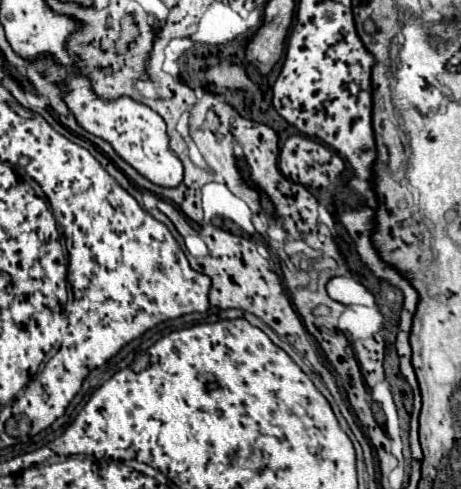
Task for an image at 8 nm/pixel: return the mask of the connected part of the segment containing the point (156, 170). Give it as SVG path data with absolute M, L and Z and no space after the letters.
M71 76L69 84L63 84L65 92L65 102L69 110L75 114L77 122L91 134L107 140L115 152L131 164L139 174L143 174L147 180L159 186L179 186L183 180L183 164L181 160L169 150L169 138L165 130L163 118L153 112L149 106L139 104L127 96L113 100L113 102L103 102L93 90L91 84L85 76Z

